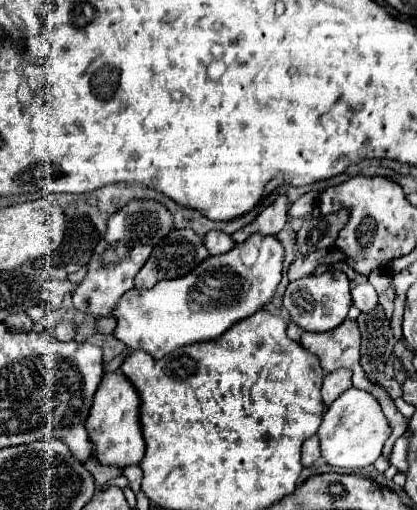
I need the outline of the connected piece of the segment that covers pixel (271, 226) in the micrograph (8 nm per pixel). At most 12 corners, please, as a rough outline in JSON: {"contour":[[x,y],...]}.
{"contour":[[279,195],[261,215],[231,235],[235,243],[253,233],[277,235],[289,201]]}

